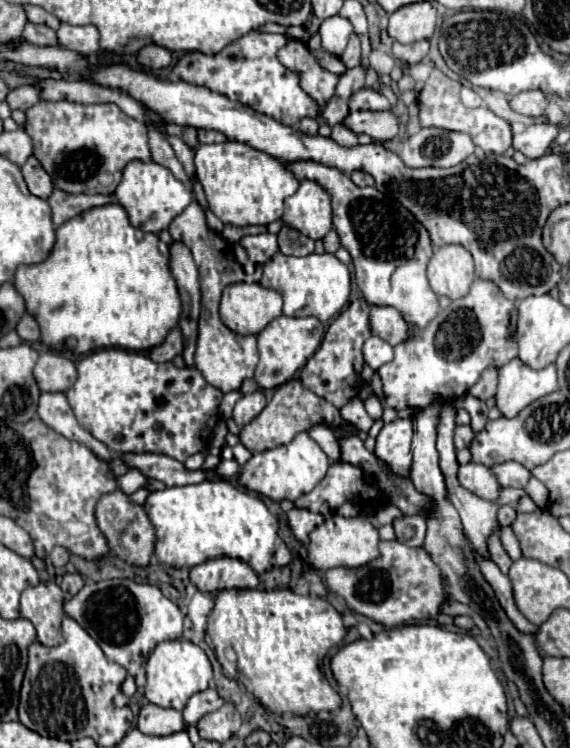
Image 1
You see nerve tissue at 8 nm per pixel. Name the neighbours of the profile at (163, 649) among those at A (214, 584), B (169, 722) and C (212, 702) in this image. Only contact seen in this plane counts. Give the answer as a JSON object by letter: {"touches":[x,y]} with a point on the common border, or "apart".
{"A":"apart","B":{"touches":[165,707]},"C":{"touches":[195,694]}}

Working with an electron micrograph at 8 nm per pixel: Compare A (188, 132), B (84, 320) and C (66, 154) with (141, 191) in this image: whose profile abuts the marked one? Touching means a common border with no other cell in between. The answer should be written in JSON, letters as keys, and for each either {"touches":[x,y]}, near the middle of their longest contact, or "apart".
{"A":"apart","B":{"touches":[131,223]},"C":{"touches":[125,166]}}

